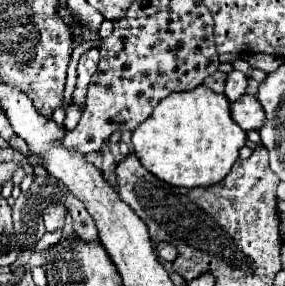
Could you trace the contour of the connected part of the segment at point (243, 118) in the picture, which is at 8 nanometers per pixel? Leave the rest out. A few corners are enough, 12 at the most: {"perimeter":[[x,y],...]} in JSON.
{"perimeter":[[254,96],[232,106],[232,118],[248,130],[260,130],[266,120]]}

